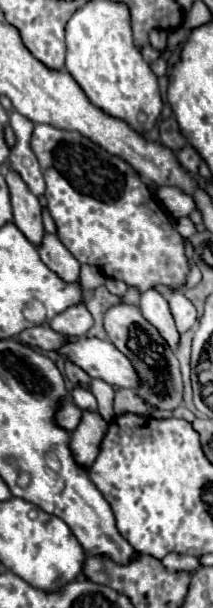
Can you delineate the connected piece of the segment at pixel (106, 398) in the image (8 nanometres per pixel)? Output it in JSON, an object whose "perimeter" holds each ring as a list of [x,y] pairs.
{"perimeter":[[[94,379],[90,383],[90,391],[94,393],[94,397],[98,399],[98,411],[102,415],[104,421],[112,421],[114,419],[114,411],[112,411],[112,403],[114,403],[114,389],[108,383],[102,383],[100,379]]]}

